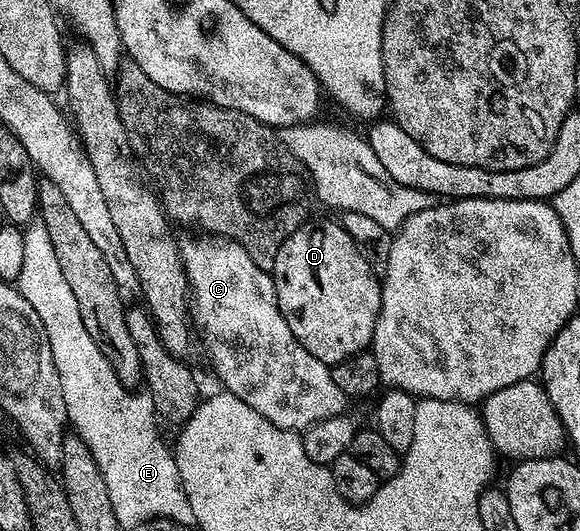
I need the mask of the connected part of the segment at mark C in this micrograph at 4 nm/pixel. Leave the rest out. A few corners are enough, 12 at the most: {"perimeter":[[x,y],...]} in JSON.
{"perimeter":[[182,241],[189,316],[223,383],[276,430],[344,415],[274,275]]}

